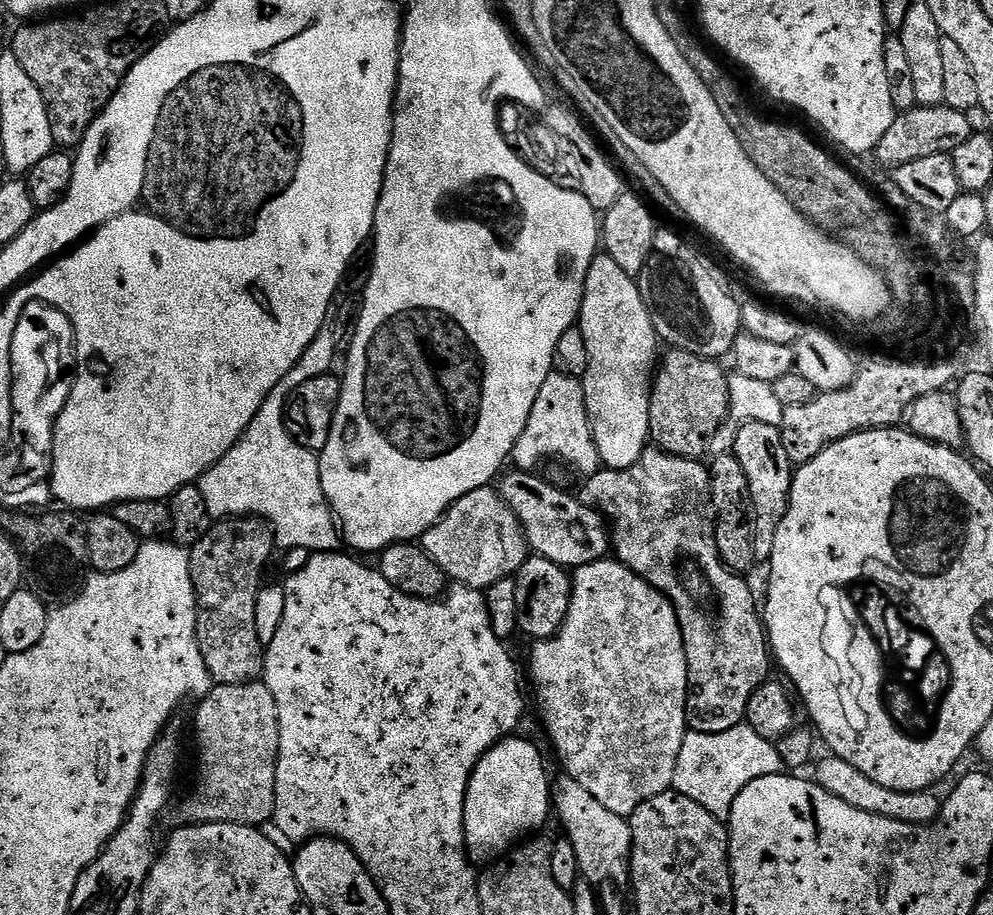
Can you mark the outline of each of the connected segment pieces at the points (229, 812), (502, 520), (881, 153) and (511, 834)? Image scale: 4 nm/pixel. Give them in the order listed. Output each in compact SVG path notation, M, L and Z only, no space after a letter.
M262 682L242 686L216 684L197 704L200 705L196 708L196 721L192 724L193 730L196 731L196 785L193 786L192 793L180 805L179 803L175 805L175 808L177 807L175 823L180 826L189 824L241 824L251 828L264 826L264 823L272 820L276 805L276 763L278 762L280 731L278 730L278 706L274 702L274 694L270 694L270 690Z
M495 487L479 488L454 502L448 512L422 538L424 553L448 575L449 581L465 588L481 590L494 586L507 576L515 577L517 570L530 555L528 539L522 526L500 497Z
M947 106L939 108L911 108L909 112L901 112L896 120L882 134L882 142L874 149L874 157L880 164L885 164L889 170L906 166L906 162L918 162L918 158L930 158L934 154L949 155L962 142L974 135L974 128L970 121L969 113L959 112Z
M516 739L498 741L480 759L468 783L464 848L469 861L476 866L491 865L508 855L518 842L539 833L536 831L547 822L548 816L550 820L550 780L548 784L544 756L530 741Z

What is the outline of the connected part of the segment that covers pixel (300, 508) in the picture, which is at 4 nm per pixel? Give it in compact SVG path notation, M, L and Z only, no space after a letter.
M293 374L287 376L262 402L258 414L254 414L254 422L244 431L244 437L230 450L226 450L224 457L206 474L201 476L198 487L202 490L202 498L206 502L206 510L210 510L213 521L231 520L241 516L259 516L261 520L267 520L276 537L277 545L284 548L305 548L305 553L335 552L341 547L342 537L338 531L335 516L328 504L326 494L322 490L322 478L320 477L320 457L317 453L306 450L290 438L290 430L286 430L286 418L284 411L288 405L288 399L292 397L292 391L300 384L301 377Z

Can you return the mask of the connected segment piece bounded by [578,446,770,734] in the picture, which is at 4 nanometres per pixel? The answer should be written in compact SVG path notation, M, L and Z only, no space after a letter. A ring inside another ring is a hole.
M648 446L638 458L638 462L634 462L634 466L608 466L587 477L583 483L580 492L578 491L580 501L609 521L617 520L620 523L610 532L610 544L614 549L615 559L634 570L638 578L650 582L650 586L658 589L674 606L682 630L682 642L686 646L689 729L702 734L718 734L722 730L730 730L745 723L748 703L754 690L758 690L758 686L762 686L770 676L768 634L751 586L744 581L746 579L741 573L732 572L719 558L715 546L716 517L712 509L709 469L700 460L678 458L658 447ZM684 560L693 560L700 567L705 582L712 587L712 596L716 599L717 608L713 616L708 616L706 609L696 605L691 590L680 581L684 576L683 570L680 569Z

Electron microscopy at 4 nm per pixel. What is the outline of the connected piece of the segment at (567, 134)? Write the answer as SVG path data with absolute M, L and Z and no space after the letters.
M505 103L498 112L504 141L519 152L538 174L566 190L582 194L582 198L586 198L597 213L607 212L626 190L625 177L618 171L617 165L613 161L612 165L604 157L603 150L592 141L591 134L566 109L548 106L539 113L540 120L532 116L535 115L519 104Z

